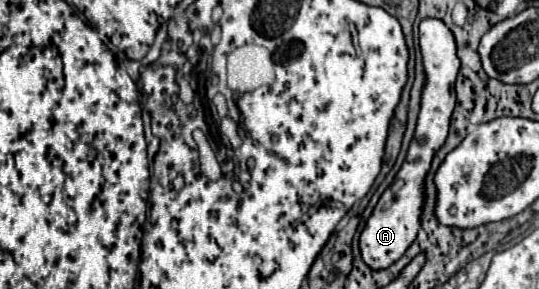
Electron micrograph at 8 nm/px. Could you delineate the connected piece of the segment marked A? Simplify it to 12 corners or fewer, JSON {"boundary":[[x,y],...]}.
{"boundary":[[443,21],[419,23],[425,85],[405,163],[359,237],[373,271],[419,231],[423,181],[447,139],[459,71]]}

